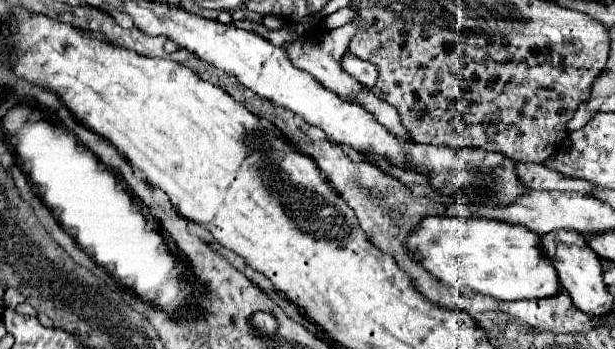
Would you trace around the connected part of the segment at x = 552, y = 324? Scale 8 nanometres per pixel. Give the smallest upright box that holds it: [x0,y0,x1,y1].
[507,289,593,333]

